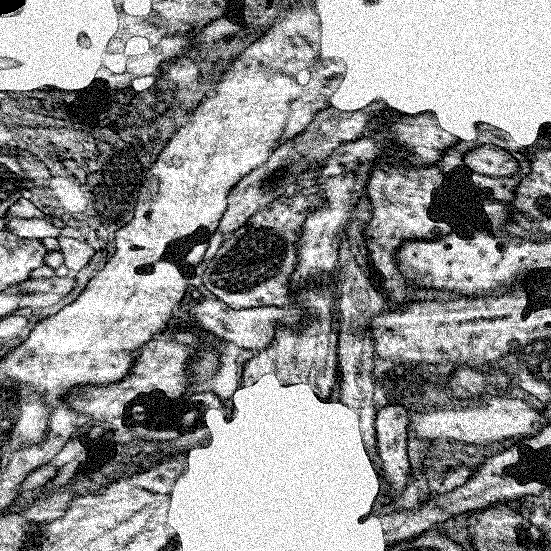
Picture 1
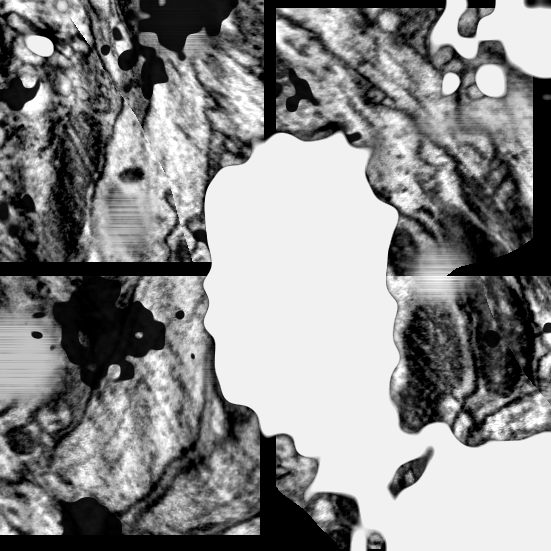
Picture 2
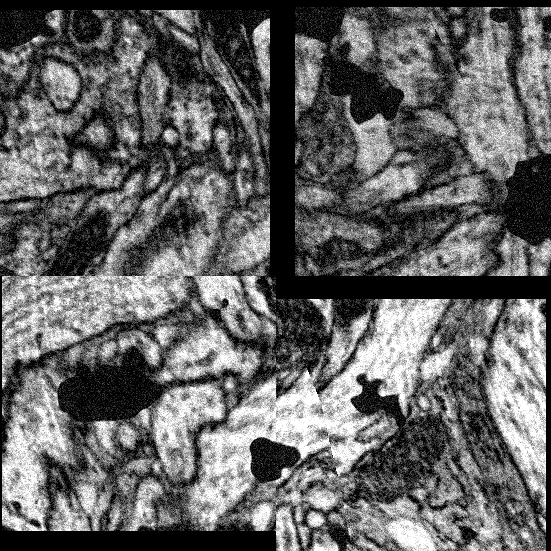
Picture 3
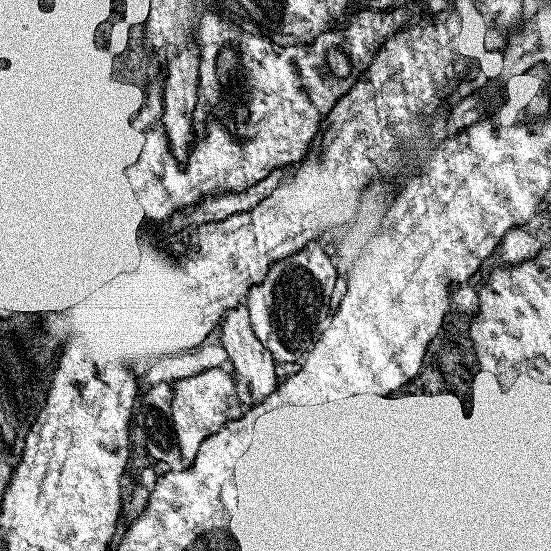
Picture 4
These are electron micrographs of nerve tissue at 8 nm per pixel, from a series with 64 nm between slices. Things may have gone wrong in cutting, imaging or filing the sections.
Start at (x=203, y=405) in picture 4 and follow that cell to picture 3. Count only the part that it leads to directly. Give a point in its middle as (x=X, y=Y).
(x=181, y=411)

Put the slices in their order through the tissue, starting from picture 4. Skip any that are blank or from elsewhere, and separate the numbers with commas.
4, 1, 3, 2

